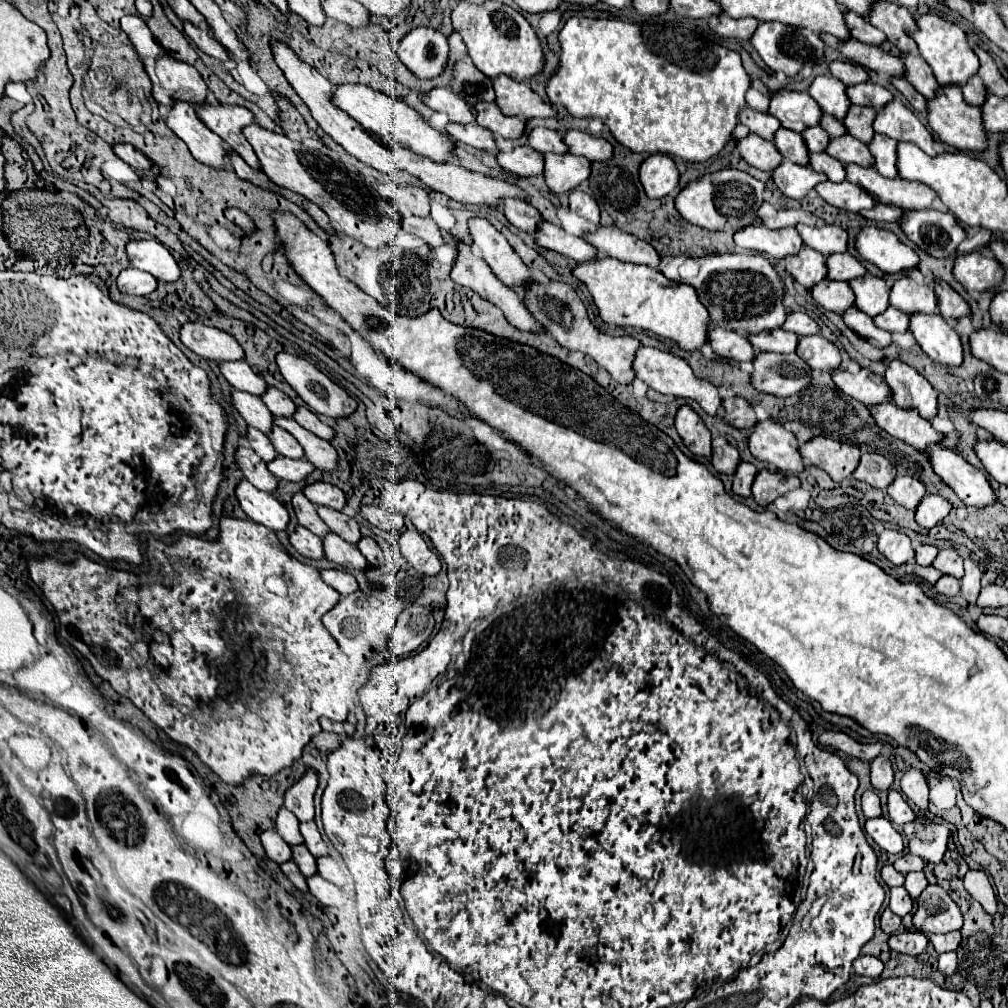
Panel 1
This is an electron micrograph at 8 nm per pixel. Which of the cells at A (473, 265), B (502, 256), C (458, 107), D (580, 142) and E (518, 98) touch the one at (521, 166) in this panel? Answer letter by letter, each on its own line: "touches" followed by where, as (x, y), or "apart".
A: apart
B: apart
C: apart
D: apart
E: apart

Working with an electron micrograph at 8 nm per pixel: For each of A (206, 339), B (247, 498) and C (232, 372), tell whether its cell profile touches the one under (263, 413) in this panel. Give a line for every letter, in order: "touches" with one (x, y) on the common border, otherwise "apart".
A: apart
B: apart
C: touches (246, 391)

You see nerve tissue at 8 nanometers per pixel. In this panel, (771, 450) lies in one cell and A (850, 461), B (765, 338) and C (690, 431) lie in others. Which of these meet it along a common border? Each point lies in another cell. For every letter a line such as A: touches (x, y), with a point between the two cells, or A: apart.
A: touches (801, 456)
B: apart
C: apart

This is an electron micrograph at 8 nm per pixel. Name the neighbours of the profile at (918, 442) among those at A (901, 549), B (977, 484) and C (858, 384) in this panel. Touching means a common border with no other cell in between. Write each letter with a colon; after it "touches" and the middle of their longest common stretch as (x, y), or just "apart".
A: apart
B: touches (932, 445)
C: touches (881, 404)

